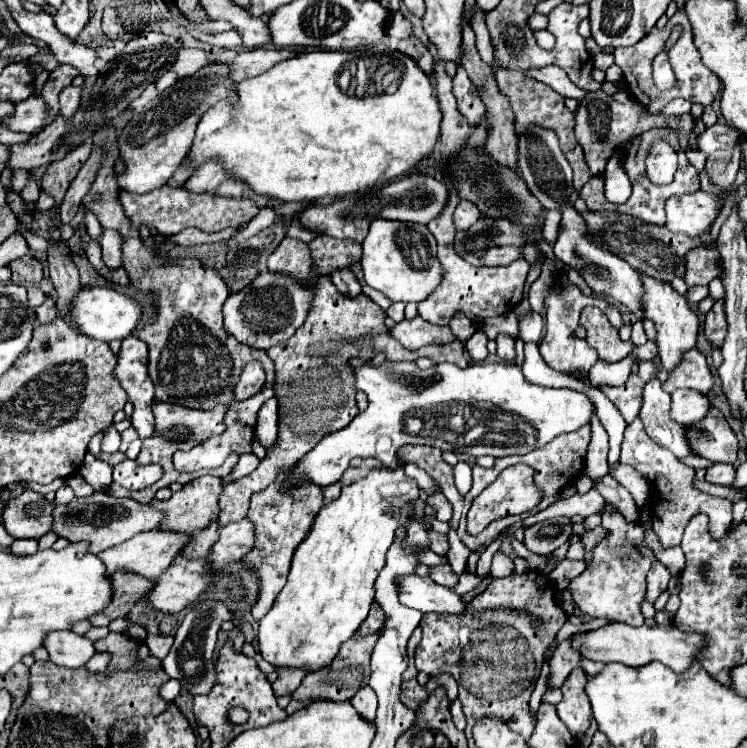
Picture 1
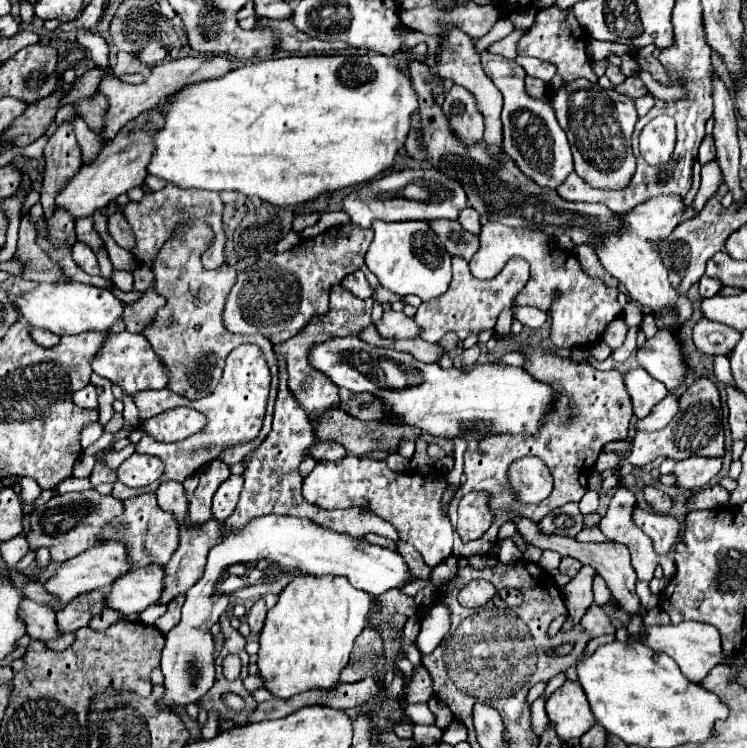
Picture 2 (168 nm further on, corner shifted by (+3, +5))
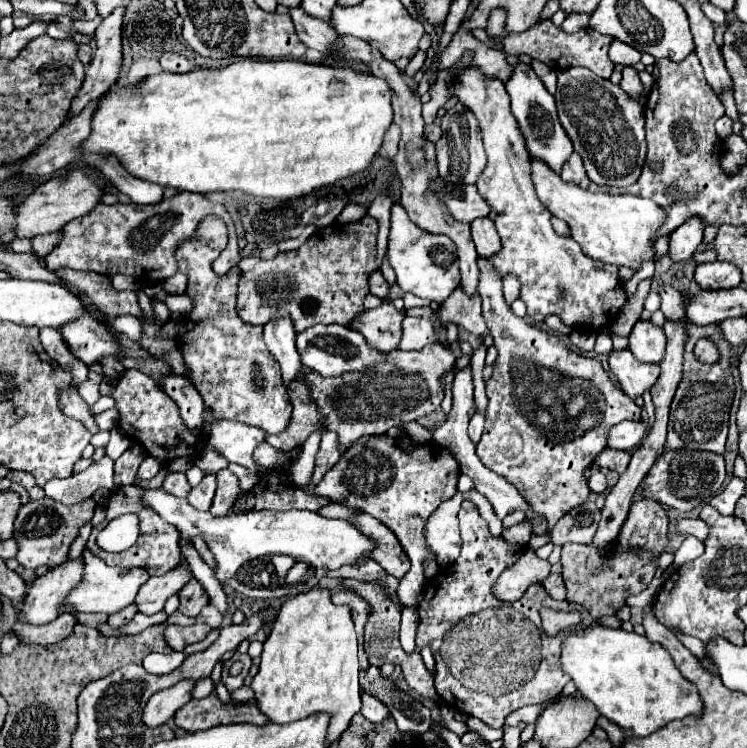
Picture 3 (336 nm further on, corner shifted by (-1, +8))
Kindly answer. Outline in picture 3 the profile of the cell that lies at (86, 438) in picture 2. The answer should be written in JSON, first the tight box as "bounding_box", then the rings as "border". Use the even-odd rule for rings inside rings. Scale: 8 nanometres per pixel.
{"bounding_box":[80,371,104,407],"border":[[[90,371],[86,383],[80,387],[80,395],[84,397],[84,401],[86,401],[90,407],[100,399],[100,383],[102,383],[102,379],[104,379],[102,373]]]}

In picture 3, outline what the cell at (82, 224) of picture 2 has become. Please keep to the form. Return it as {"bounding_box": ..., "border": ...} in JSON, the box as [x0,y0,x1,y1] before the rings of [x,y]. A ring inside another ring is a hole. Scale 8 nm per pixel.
{"bounding_box":[44,193,240,281],"border":[[[178,193],[172,199],[164,199],[156,205],[138,205],[138,203],[116,203],[104,205],[98,203],[88,215],[78,217],[62,229],[62,239],[54,247],[52,253],[46,255],[44,265],[50,271],[58,271],[62,267],[70,267],[76,271],[94,271],[98,275],[130,275],[146,281],[164,281],[178,271],[178,263],[174,259],[180,243],[192,239],[200,221],[208,215],[220,217],[228,227],[228,245],[216,259],[214,271],[218,275],[226,275],[232,267],[240,263],[238,241],[234,221],[220,203],[212,203],[202,195],[194,193]]]}

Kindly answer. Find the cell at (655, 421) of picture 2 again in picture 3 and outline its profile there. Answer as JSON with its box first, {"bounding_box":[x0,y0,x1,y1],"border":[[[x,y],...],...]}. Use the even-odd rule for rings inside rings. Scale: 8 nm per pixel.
{"bounding_box":[606,421,644,449],"border":[[[622,421],[610,429],[610,439],[606,447],[610,449],[634,449],[644,437],[644,423],[642,421]]]}

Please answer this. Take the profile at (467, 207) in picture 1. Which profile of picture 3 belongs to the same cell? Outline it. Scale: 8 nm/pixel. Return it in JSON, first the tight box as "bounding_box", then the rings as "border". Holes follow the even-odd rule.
{"bounding_box":[470,217,500,257],"border":[[[488,217],[474,219],[470,223],[472,227],[472,239],[476,243],[476,253],[478,257],[490,257],[500,251],[500,239],[494,223]]]}

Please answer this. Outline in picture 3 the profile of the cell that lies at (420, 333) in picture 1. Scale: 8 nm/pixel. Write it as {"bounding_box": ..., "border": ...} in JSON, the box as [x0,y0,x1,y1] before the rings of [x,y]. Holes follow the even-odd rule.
{"bounding_box":[350,303,404,353],"border":[[[382,303],[376,309],[368,309],[354,323],[350,323],[352,331],[358,331],[366,343],[380,353],[388,353],[398,347],[402,339],[402,319],[404,313],[396,311],[392,303]]]}

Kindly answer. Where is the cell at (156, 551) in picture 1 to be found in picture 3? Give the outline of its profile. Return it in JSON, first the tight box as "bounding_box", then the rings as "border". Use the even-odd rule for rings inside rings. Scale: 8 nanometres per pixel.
{"bounding_box":[22,561,84,625],"border":[[[66,561],[46,575],[34,579],[32,587],[26,591],[26,603],[22,605],[22,619],[30,625],[46,625],[58,617],[60,603],[66,601],[70,589],[82,579],[84,561]]]}

